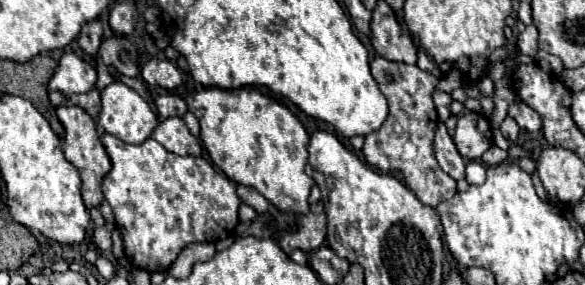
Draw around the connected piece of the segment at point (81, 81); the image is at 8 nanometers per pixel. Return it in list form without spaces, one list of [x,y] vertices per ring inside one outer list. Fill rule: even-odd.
[[[64,52],[48,88],[60,90],[64,94],[88,92],[94,88],[96,76],[96,66],[88,58],[78,56],[76,52]]]

